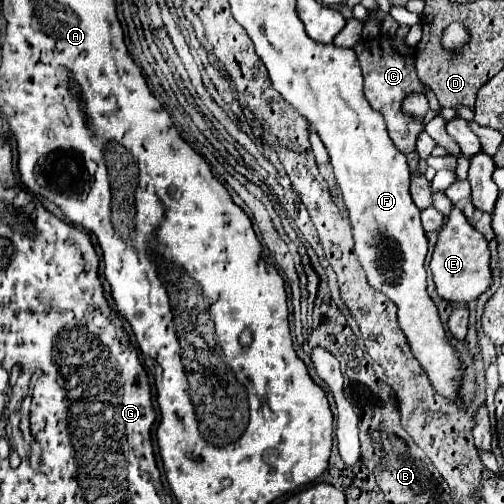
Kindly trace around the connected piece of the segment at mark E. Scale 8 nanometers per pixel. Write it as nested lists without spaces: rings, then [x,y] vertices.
[[[453,207],[443,229],[439,231],[439,239],[437,239],[437,245],[429,263],[437,293],[449,303],[475,301],[493,283],[489,259],[491,257],[489,257],[487,239],[479,231],[475,231],[475,227],[467,221],[467,217],[461,213],[459,207]]]

